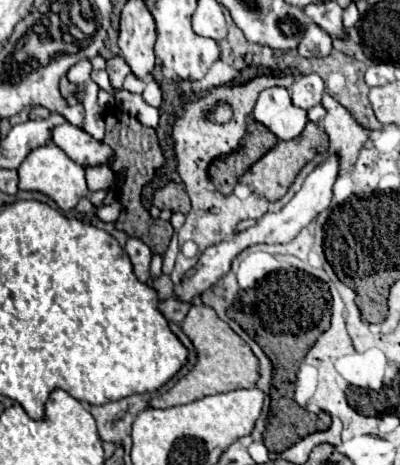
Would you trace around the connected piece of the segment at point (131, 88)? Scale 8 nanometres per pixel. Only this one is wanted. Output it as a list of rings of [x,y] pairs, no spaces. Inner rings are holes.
[[[128,74],[128,76],[124,78],[124,84],[122,84],[122,86],[124,86],[124,90],[128,90],[128,92],[140,94],[140,92],[144,90],[144,86],[146,86],[146,84],[144,84],[140,78],[136,78],[134,74]]]

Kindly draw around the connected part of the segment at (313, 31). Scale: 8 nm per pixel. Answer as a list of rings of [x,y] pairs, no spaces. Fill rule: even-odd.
[[[310,24],[302,42],[298,44],[298,54],[304,58],[324,58],[332,52],[332,38],[320,26]]]

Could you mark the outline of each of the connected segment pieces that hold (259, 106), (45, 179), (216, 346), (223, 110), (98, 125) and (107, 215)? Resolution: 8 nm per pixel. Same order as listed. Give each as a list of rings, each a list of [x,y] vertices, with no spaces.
[[[268,88],[258,96],[252,116],[264,124],[278,140],[292,140],[304,130],[308,116],[302,108],[296,108],[286,88]]]
[[[48,144],[42,148],[36,148],[28,154],[28,158],[22,162],[18,168],[20,174],[20,190],[30,190],[30,192],[42,192],[48,198],[52,198],[60,210],[68,212],[76,208],[78,200],[88,196],[88,186],[84,178],[84,168],[76,162],[72,162],[56,144]]]
[[[192,306],[186,320],[182,322],[184,334],[192,340],[192,344],[198,350],[198,362],[194,370],[176,382],[172,390],[152,400],[154,408],[170,408],[188,404],[192,400],[200,400],[210,394],[222,394],[232,392],[238,388],[252,388],[256,386],[260,372],[258,372],[258,358],[250,350],[250,346],[224,322],[218,318],[214,308],[210,306]]]
[[[220,104],[212,112],[208,112],[208,116],[210,116],[210,120],[224,124],[224,122],[228,122],[232,118],[232,110],[230,110],[228,104]]]
[[[91,79],[82,82],[86,85],[86,97],[82,104],[85,109],[85,120],[83,129],[91,136],[102,141],[105,135],[104,111],[97,103],[97,96],[100,90],[99,86]]]
[[[112,202],[108,206],[100,206],[96,210],[96,216],[102,220],[102,222],[116,222],[118,220],[118,214],[120,214],[120,202]]]

